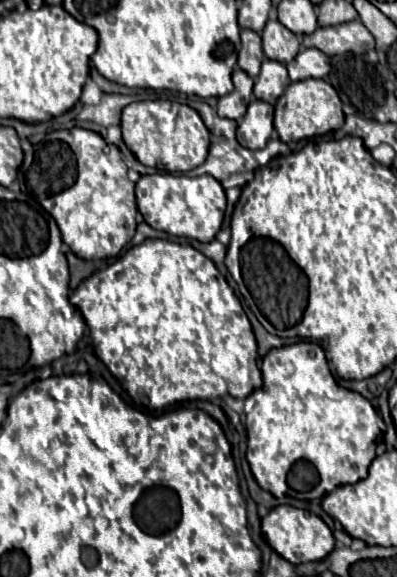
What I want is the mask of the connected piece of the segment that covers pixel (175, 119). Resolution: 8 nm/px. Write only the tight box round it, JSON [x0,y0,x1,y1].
[121,101,211,173]

